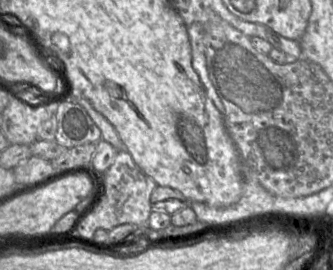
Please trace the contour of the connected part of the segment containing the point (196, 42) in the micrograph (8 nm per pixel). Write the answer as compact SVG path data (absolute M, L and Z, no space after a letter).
M198 24L188 25L187 31L191 45L192 67L198 74L208 97L212 100L217 110L223 115L225 112L225 107L219 98L208 74L205 46L203 44L202 33L200 33Z

